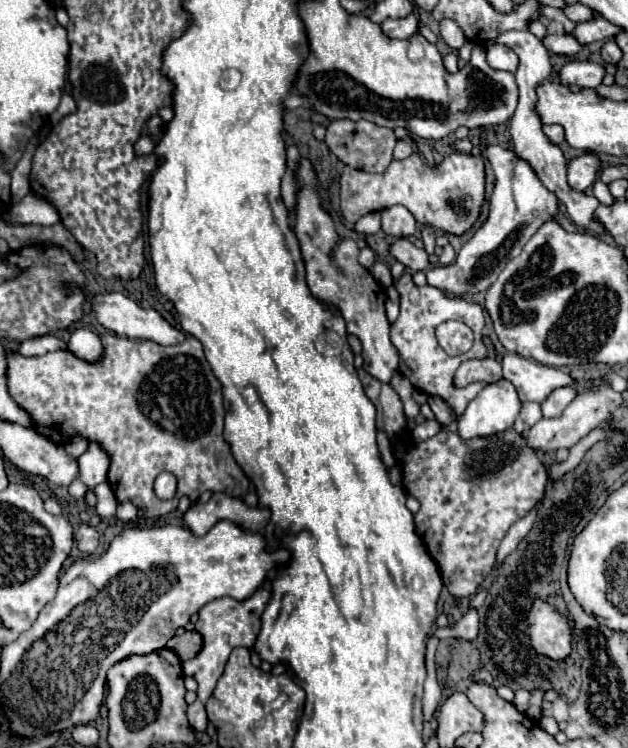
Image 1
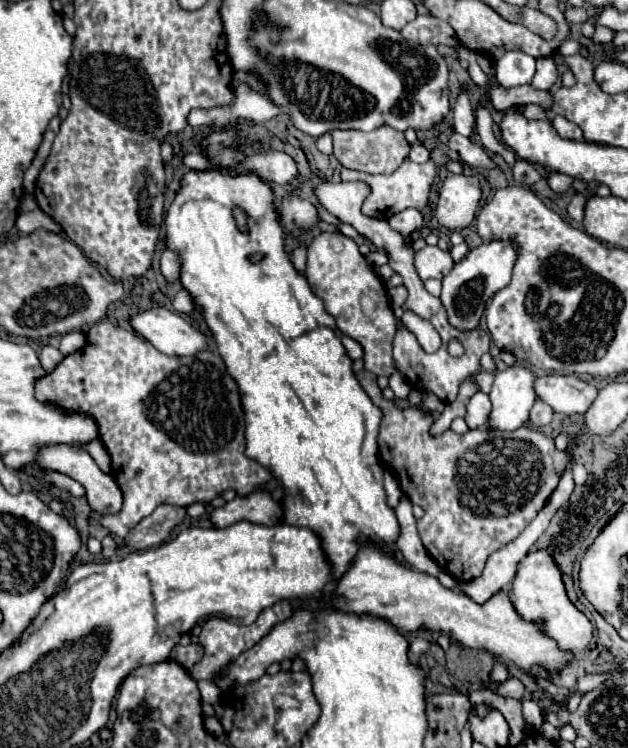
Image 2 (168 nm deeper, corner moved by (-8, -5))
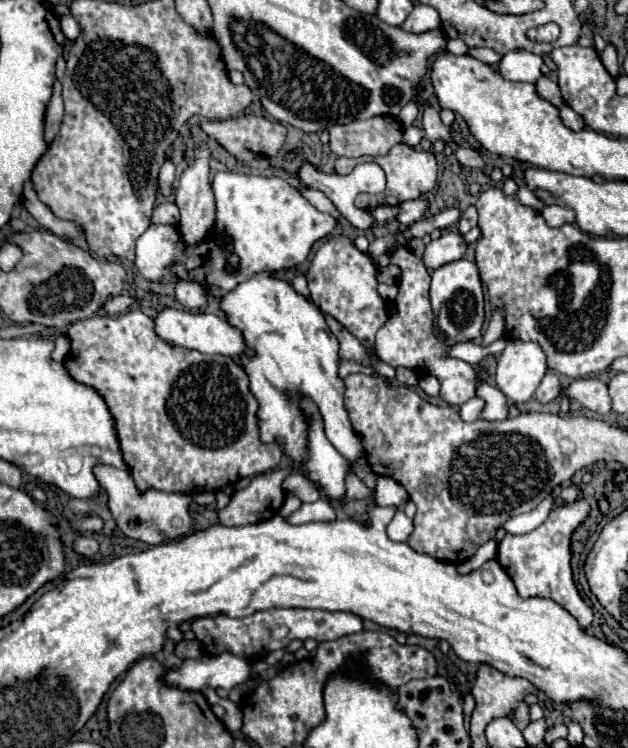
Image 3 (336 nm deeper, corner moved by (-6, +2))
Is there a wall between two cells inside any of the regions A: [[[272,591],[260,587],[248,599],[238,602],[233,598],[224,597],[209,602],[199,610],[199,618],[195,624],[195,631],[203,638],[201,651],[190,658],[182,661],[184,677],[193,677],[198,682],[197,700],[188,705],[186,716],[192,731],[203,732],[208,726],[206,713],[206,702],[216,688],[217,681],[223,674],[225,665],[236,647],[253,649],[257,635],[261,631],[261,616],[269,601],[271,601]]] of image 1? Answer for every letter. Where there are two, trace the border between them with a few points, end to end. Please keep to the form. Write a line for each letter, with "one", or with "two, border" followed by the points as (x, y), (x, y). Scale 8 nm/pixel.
A: one

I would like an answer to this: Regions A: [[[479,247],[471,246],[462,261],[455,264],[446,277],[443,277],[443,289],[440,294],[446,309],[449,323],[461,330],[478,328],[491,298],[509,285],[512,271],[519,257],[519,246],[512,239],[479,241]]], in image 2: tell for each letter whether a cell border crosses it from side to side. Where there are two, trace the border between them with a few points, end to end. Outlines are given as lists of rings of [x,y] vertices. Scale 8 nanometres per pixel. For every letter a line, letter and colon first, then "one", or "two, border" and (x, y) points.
A: one

